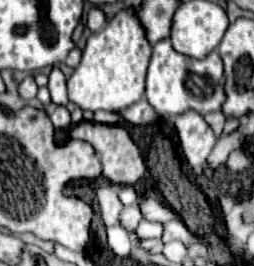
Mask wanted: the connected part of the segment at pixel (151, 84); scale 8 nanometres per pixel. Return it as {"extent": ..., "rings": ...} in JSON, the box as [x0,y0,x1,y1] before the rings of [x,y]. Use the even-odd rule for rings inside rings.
{"extent":[146,38,224,116],"rings":[[[168,38],[160,40],[152,50],[152,60],[146,76],[146,100],[160,116],[182,114],[186,110],[196,110],[198,114],[206,114],[212,110],[220,110],[224,102],[224,76],[222,76],[222,60],[216,50],[212,50],[206,58],[196,60],[184,54],[176,54],[172,50],[172,42]]]}

